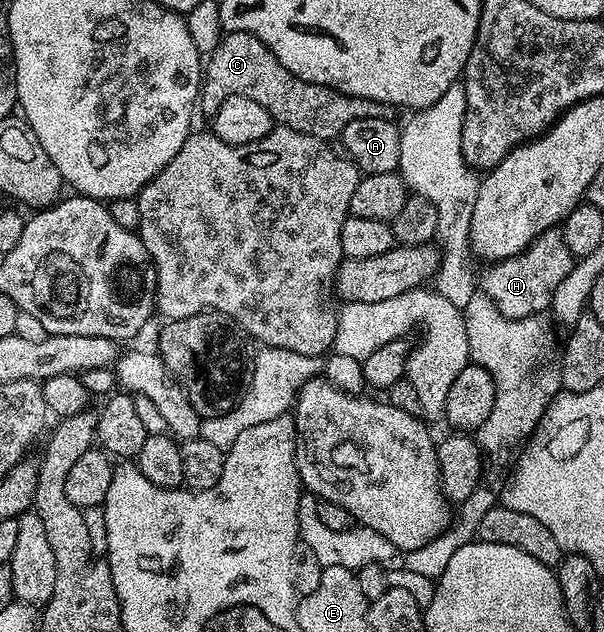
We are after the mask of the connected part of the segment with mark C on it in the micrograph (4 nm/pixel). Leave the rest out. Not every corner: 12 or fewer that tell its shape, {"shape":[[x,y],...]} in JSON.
{"shape":[[223,34],[205,60],[201,114],[252,97],[275,124],[324,140],[388,103],[288,73],[264,41]]}

